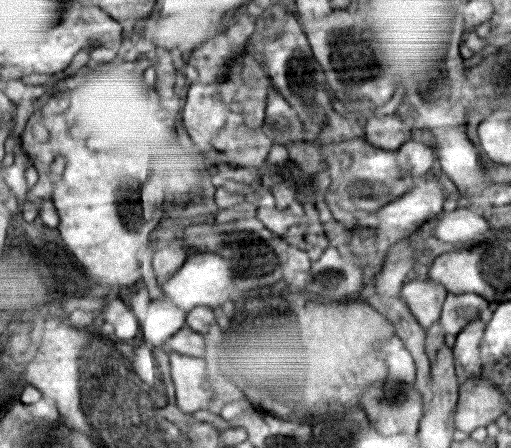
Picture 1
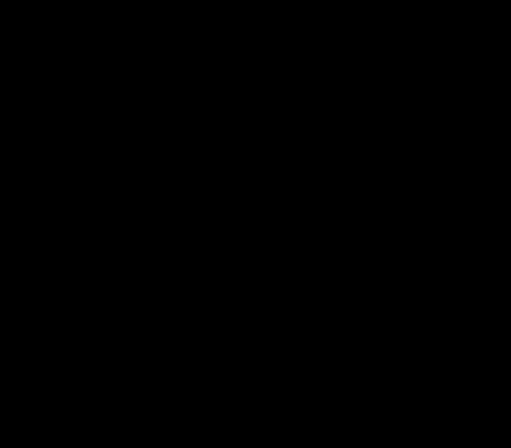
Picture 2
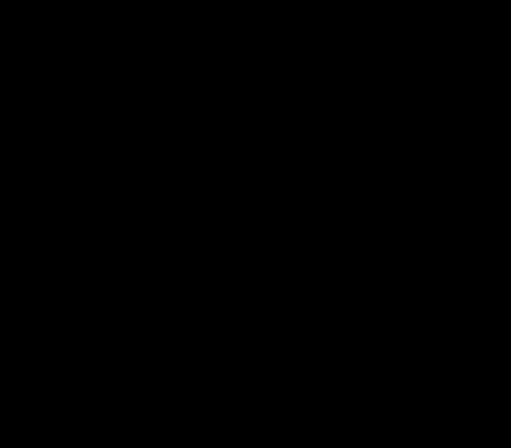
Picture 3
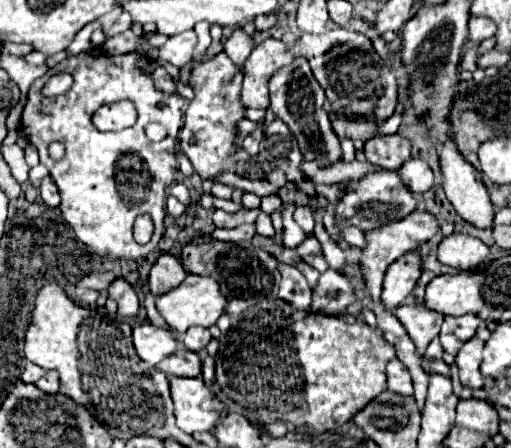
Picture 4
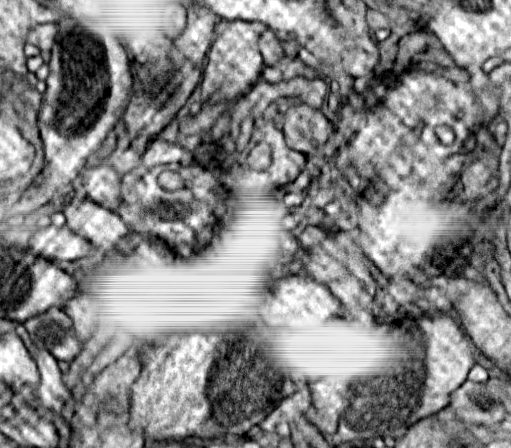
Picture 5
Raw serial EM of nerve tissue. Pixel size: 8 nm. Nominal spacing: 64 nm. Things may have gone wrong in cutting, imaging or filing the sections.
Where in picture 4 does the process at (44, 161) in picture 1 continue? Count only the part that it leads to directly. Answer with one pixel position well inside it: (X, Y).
(107, 179)

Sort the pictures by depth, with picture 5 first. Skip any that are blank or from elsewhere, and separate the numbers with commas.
5, 1, 4

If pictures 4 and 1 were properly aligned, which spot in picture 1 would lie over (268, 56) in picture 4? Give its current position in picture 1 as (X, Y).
(270, 35)

